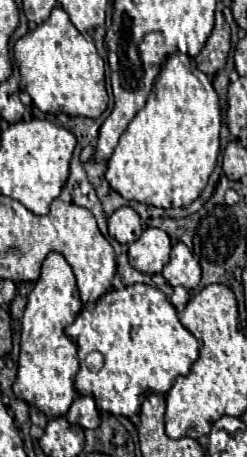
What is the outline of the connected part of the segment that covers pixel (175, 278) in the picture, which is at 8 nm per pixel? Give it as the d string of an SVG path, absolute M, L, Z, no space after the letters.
M176 242L172 246L170 262L162 270L162 276L166 278L166 282L170 286L184 286L186 290L194 290L200 284L200 274L202 274L200 264L192 256L188 246L182 242Z

